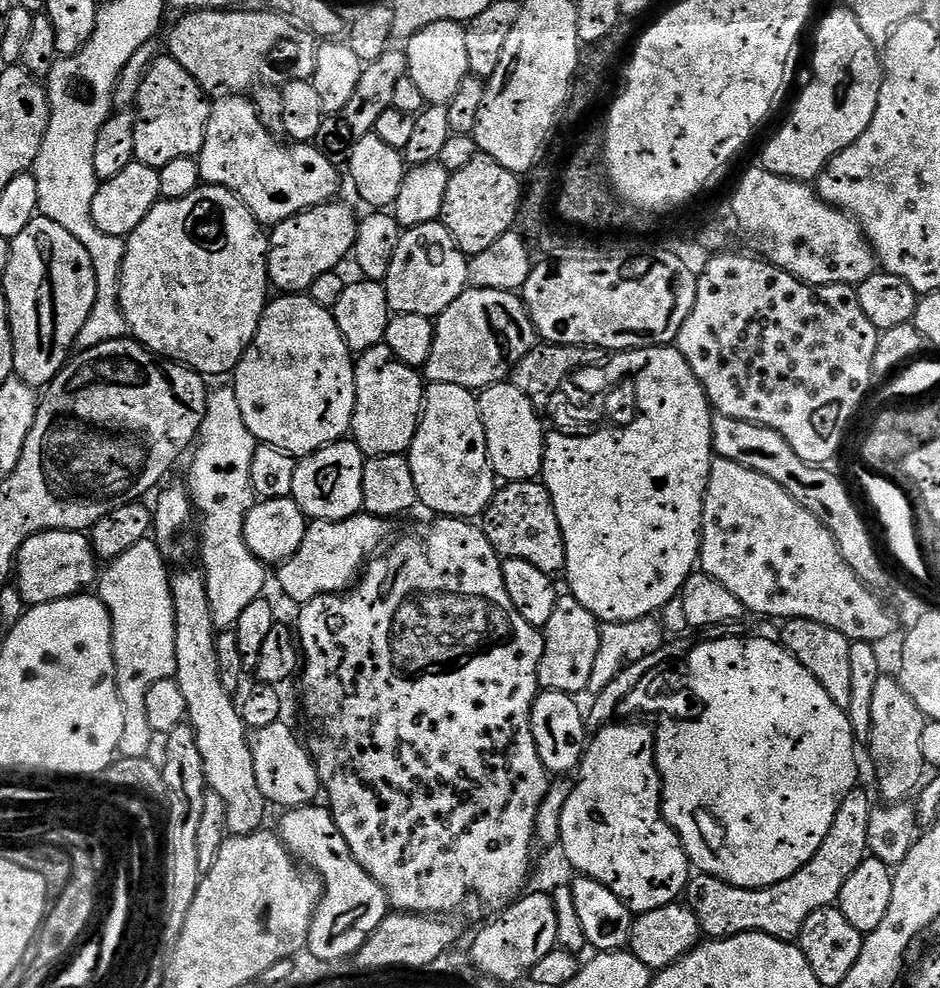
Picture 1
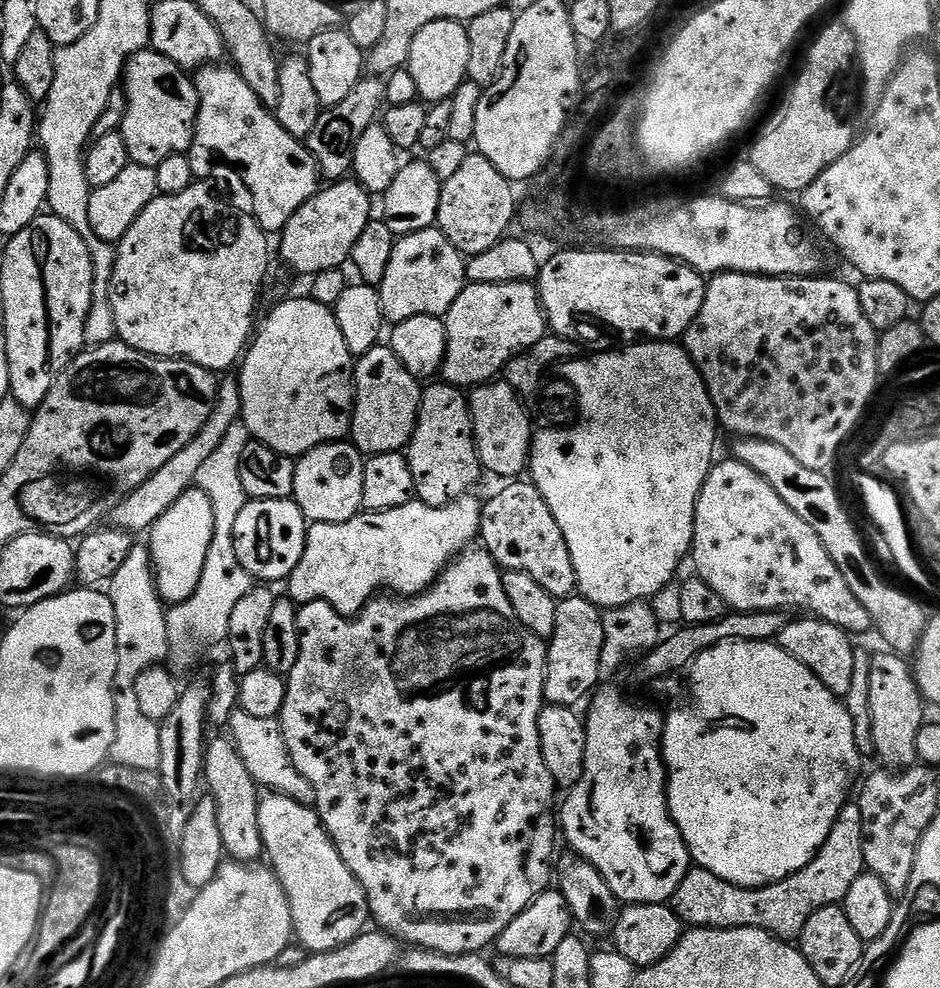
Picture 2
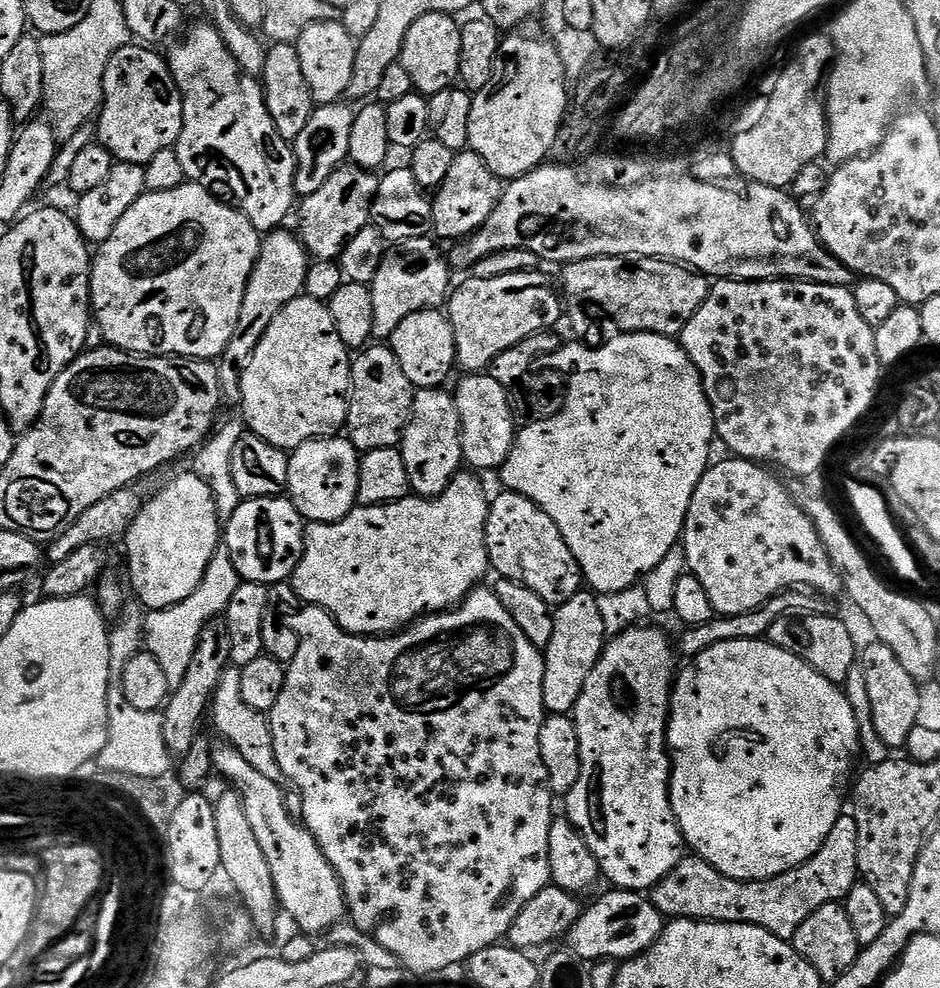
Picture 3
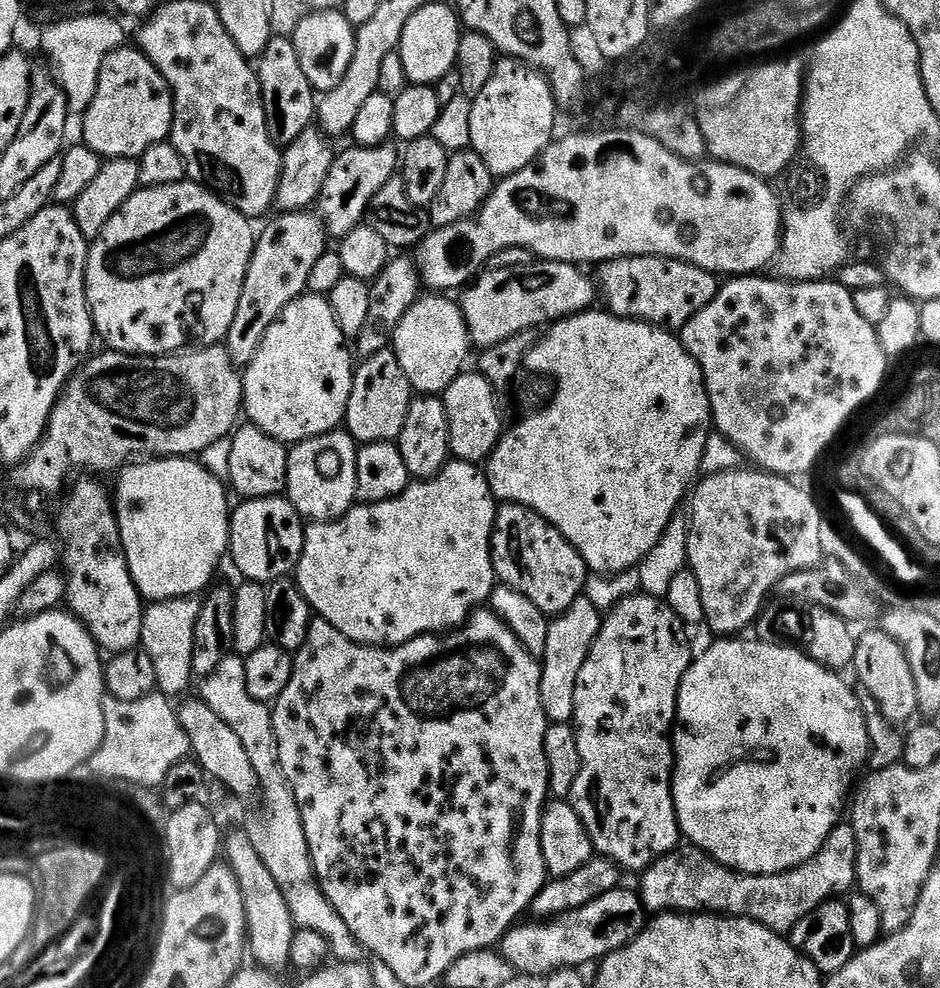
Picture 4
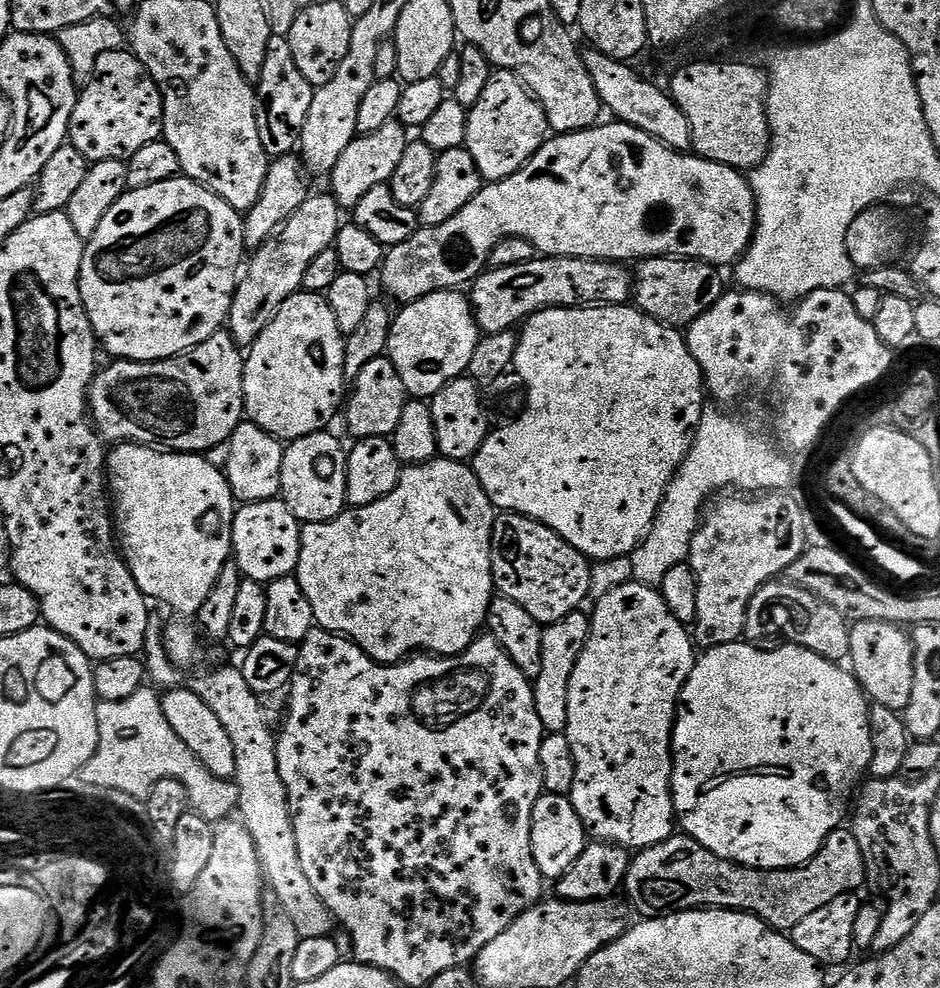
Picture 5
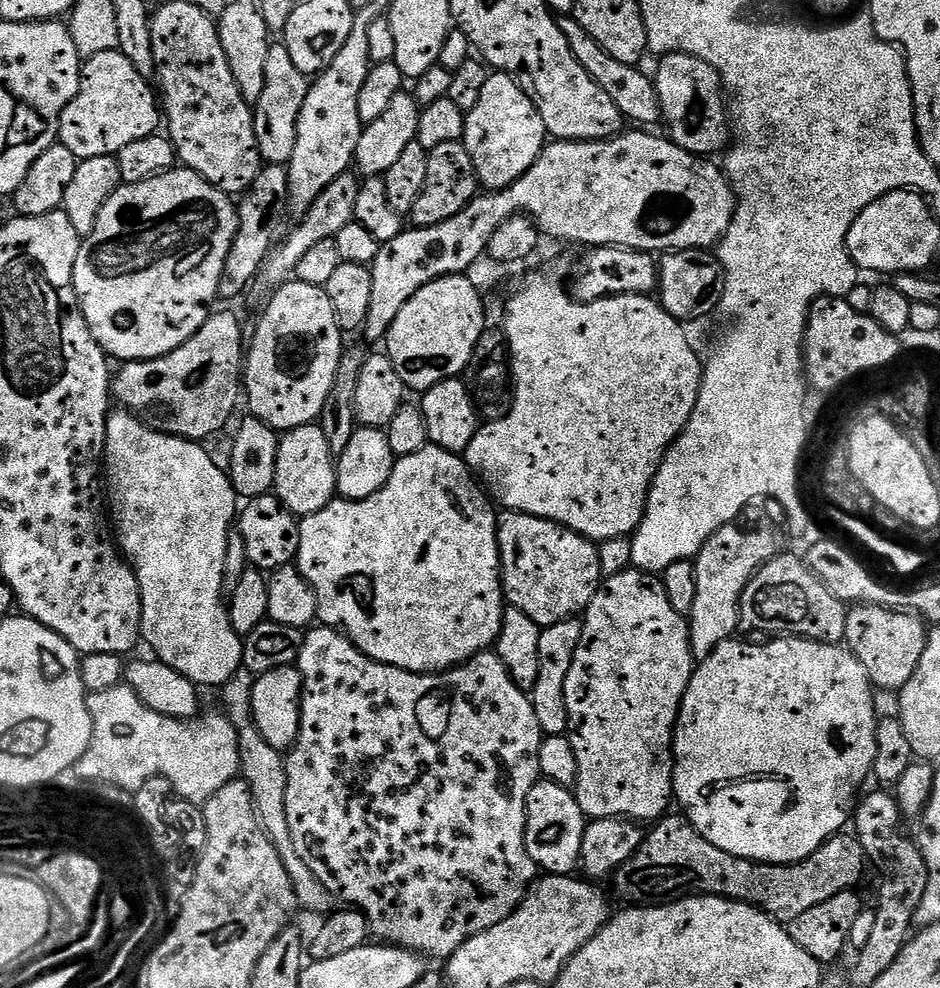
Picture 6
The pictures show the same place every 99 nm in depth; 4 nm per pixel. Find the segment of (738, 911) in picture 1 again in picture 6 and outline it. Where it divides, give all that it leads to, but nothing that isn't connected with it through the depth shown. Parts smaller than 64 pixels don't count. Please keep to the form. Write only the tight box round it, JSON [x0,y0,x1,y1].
[614,814,866,922]

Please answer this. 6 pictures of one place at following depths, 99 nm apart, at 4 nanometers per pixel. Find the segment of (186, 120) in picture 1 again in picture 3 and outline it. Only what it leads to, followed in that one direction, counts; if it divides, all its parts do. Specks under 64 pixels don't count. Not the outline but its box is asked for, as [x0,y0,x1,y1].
[95,42,184,164]

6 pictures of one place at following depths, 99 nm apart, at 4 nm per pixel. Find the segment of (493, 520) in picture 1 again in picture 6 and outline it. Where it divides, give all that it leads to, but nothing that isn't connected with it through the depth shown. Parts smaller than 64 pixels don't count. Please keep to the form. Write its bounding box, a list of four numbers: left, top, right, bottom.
[496,510,602,629]

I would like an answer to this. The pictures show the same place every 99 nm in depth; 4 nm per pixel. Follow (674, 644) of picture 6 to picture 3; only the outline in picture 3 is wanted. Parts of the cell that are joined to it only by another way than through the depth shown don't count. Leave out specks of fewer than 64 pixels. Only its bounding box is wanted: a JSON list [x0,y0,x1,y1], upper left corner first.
[566,626,686,894]

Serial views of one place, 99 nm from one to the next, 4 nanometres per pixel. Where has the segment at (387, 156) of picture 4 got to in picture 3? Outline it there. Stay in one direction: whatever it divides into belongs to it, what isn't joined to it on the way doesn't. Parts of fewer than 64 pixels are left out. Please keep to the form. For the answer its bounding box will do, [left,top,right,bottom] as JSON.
[298,166,380,260]

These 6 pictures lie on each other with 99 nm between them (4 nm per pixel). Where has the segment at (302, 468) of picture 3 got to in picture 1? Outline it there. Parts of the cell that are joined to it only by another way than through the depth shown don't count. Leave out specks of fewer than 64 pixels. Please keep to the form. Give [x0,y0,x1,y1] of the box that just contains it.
[291,438,365,521]

